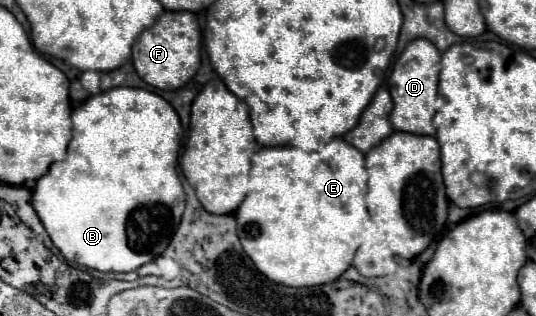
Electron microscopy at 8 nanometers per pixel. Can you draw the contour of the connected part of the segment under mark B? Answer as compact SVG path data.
M114 87L78 105L72 113L72 139L66 159L50 165L48 173L36 181L32 195L32 207L64 259L104 273L130 273L160 257L185 209L179 175L184 175L180 159L186 143L188 131L183 129L178 113L152 91Z

